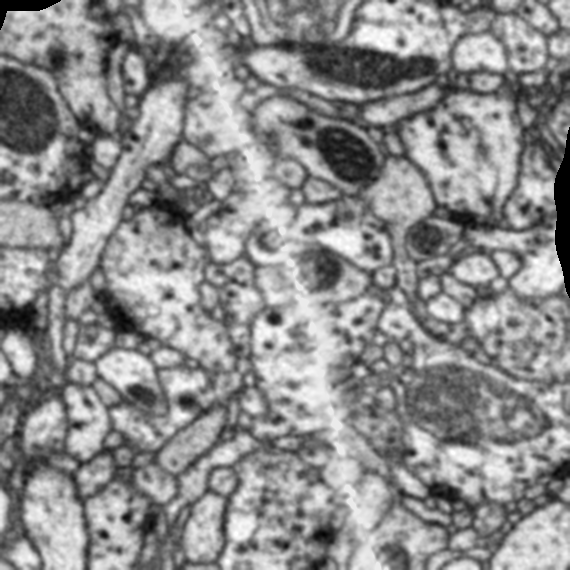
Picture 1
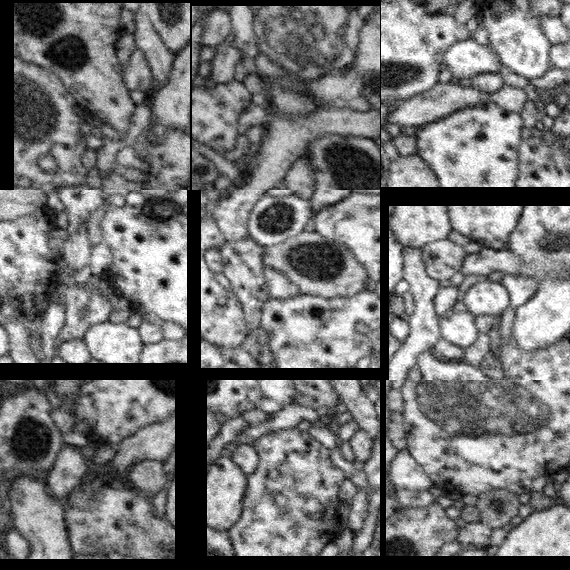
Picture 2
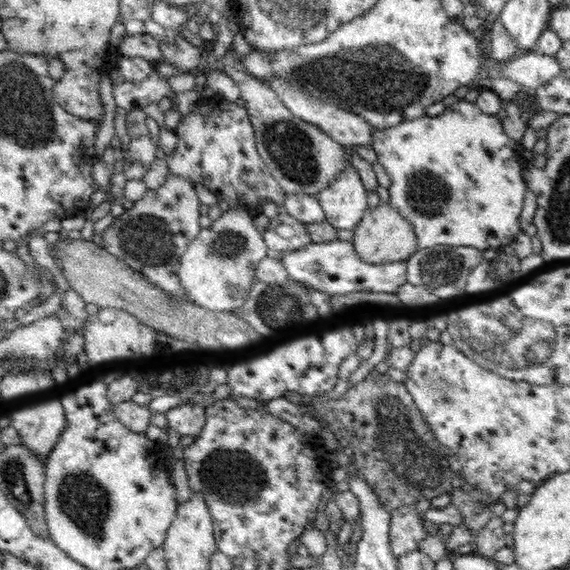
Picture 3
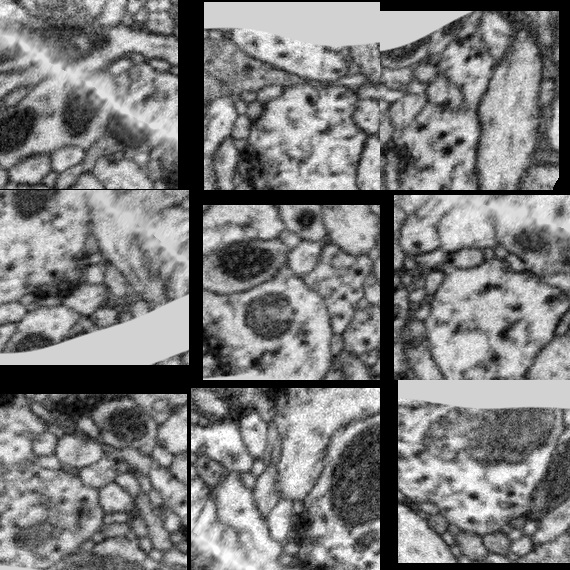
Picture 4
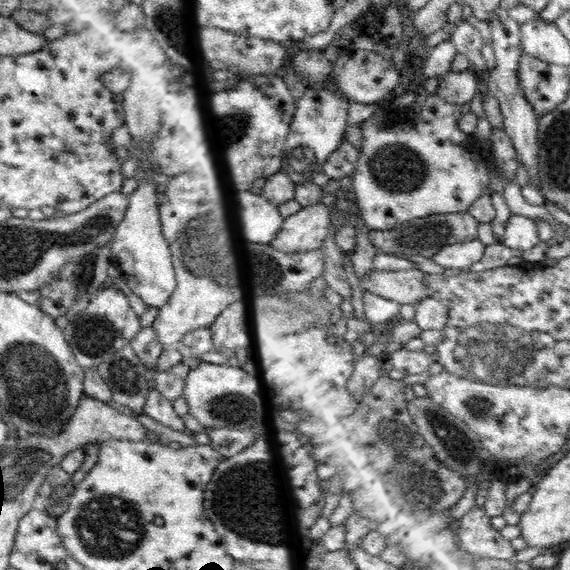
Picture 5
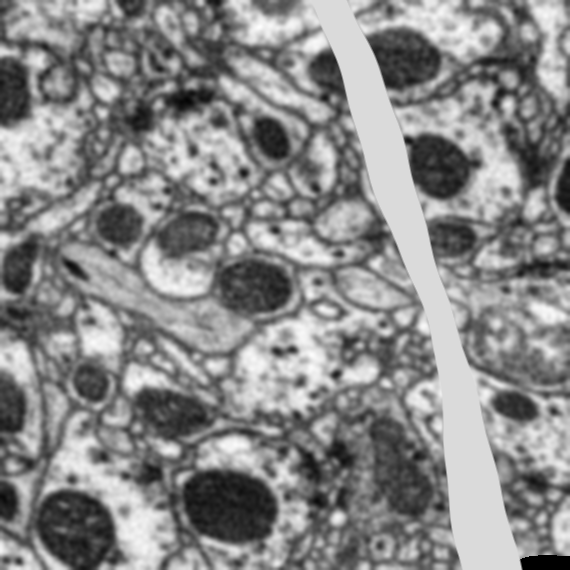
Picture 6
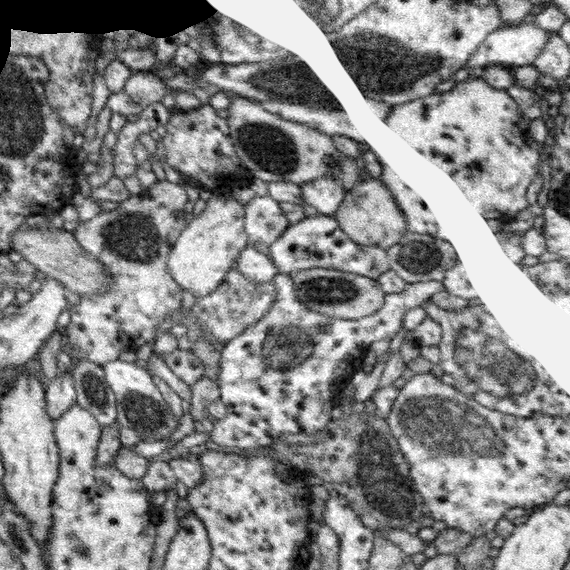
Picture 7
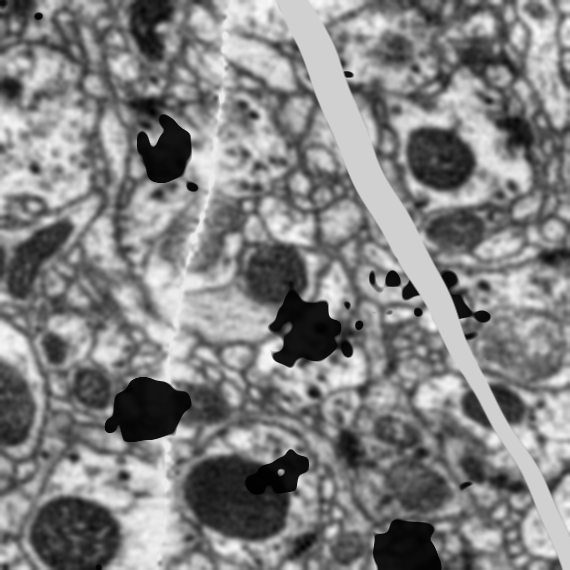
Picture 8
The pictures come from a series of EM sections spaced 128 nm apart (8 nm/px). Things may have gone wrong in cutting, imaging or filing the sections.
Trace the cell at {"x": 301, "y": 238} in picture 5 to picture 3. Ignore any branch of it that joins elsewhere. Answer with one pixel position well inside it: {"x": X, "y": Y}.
{"x": 382, "y": 237}

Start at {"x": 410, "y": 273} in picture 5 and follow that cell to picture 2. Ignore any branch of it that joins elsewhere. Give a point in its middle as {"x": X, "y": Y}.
{"x": 320, "y": 268}

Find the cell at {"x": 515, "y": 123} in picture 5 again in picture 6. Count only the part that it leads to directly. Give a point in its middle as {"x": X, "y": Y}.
{"x": 547, "y": 5}

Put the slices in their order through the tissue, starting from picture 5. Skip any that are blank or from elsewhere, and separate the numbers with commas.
5, 8, 6, 3, 7, 4, 1, 2

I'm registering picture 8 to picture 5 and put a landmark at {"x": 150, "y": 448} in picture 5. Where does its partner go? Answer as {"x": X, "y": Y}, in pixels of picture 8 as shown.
{"x": 117, "y": 455}

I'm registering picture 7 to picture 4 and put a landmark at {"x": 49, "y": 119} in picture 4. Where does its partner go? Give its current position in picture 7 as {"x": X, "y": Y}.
{"x": 299, "y": 157}

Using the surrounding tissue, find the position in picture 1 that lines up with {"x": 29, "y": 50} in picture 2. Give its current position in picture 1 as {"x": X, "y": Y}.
{"x": 19, "y": 55}

